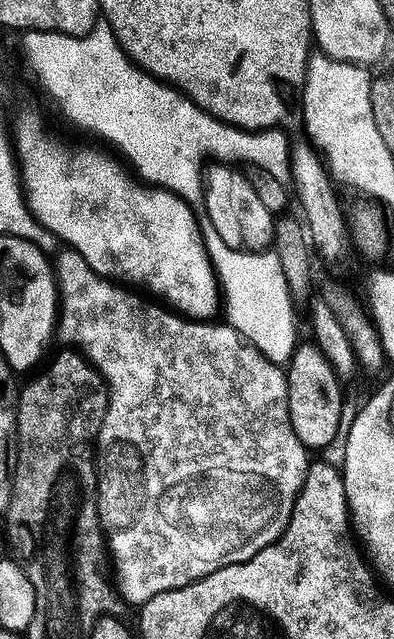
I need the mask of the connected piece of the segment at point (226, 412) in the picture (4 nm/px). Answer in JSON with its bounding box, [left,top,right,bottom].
[54,248,310,608]

